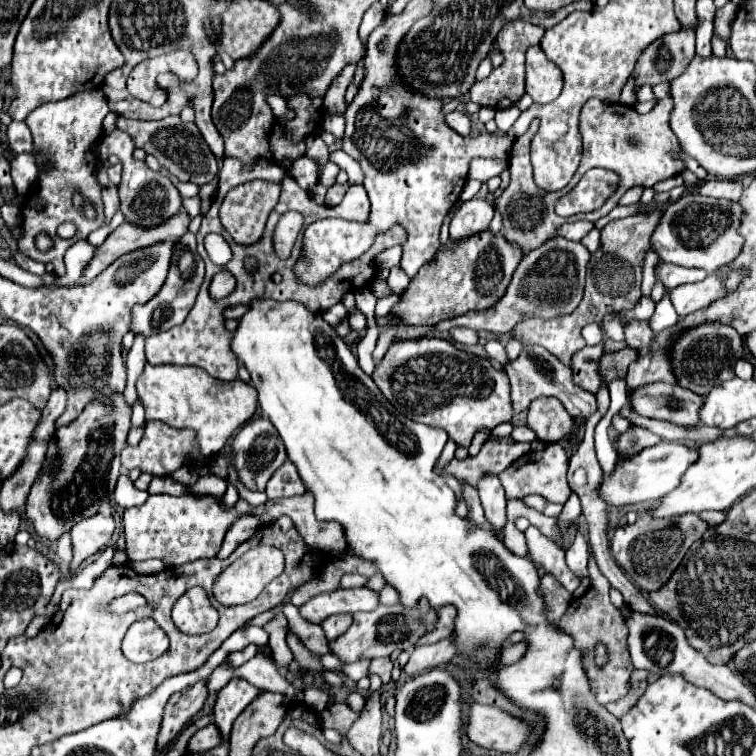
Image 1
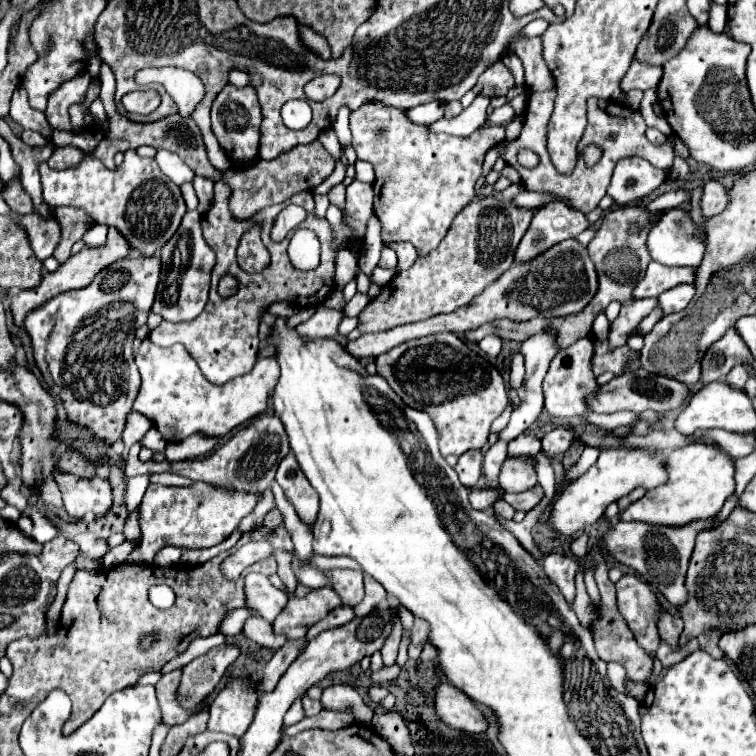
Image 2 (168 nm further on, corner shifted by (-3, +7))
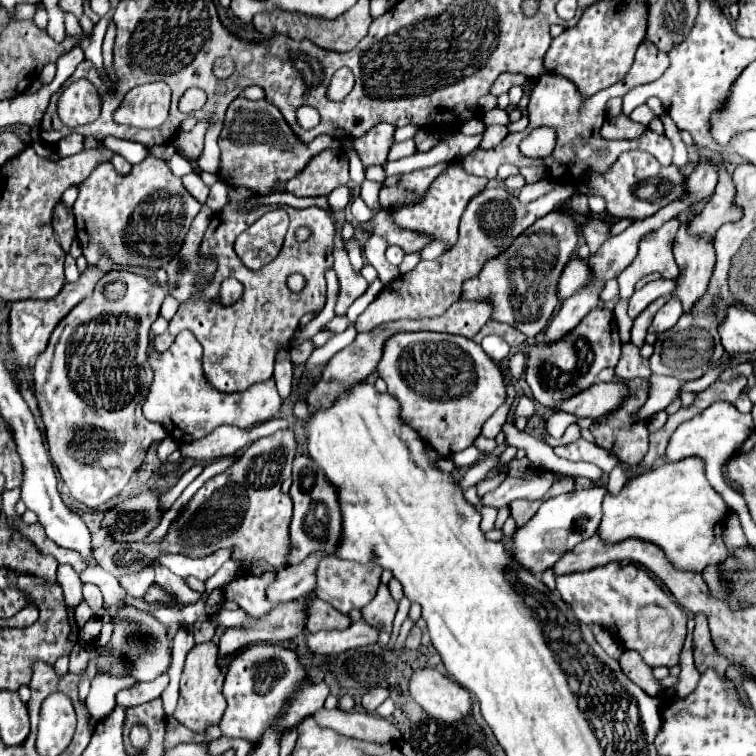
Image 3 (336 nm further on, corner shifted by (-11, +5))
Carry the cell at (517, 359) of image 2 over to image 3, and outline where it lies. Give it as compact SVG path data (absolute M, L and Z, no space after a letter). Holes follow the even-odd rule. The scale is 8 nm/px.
M520 396L520 400L518 400L518 406L514 408L514 414L512 414L512 418L516 420L516 418L520 418L520 416L524 416L524 418L530 418L534 414L534 400L530 400L528 396Z

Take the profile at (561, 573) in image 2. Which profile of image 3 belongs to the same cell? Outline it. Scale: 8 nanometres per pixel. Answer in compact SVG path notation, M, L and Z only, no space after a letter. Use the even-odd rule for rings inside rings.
M610 562L586 572L556 576L556 584L562 600L574 610L582 624L606 628L626 650L636 650L652 668L672 668L678 664L688 618L682 606L660 588L648 570L634 564L620 566L618 562Z

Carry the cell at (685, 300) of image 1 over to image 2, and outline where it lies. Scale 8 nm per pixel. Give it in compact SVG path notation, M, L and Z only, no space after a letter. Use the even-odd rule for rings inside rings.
M678 284L676 288L670 288L668 292L662 292L658 302L660 302L660 306L664 308L666 314L682 312L690 304L694 294L696 294L696 286L694 284Z

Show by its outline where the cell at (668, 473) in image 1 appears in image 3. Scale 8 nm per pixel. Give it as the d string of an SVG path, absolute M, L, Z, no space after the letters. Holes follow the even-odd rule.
M594 486L592 490L574 490L572 494L562 494L546 500L532 516L532 520L528 520L528 524L514 532L510 546L510 556L514 558L514 562L530 570L532 574L542 574L546 568L552 568L558 558L572 550L578 542L592 538L596 534L596 524L600 524L602 518L604 492L604 486Z

